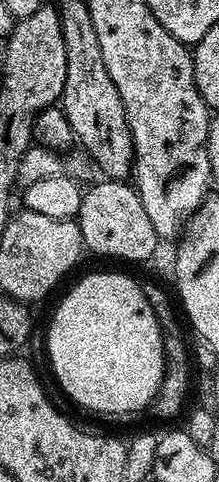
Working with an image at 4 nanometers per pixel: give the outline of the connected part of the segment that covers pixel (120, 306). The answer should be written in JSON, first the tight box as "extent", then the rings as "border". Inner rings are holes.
{"extent":[48,272,164,416],"border":[[[92,272],[84,276],[64,297],[48,324],[48,360],[52,363],[52,372],[60,383],[60,388],[80,408],[89,408],[92,412],[105,412],[108,416],[124,416],[127,412],[140,412],[151,405],[160,389],[160,383],[164,377],[164,335],[160,333],[160,323],[146,298],[141,281],[134,277],[127,276],[124,272]]]}

